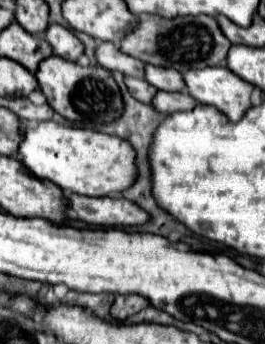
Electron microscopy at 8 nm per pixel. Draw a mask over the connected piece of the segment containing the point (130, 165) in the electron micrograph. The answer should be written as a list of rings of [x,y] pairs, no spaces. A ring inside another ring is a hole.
[[[22,121],[20,135],[20,161],[36,177],[52,181],[64,193],[104,197],[110,193],[120,193],[134,183],[136,153],[130,143],[118,139],[116,135],[106,135],[86,127],[68,127],[56,121],[40,121],[36,125],[26,125],[26,121]]]

